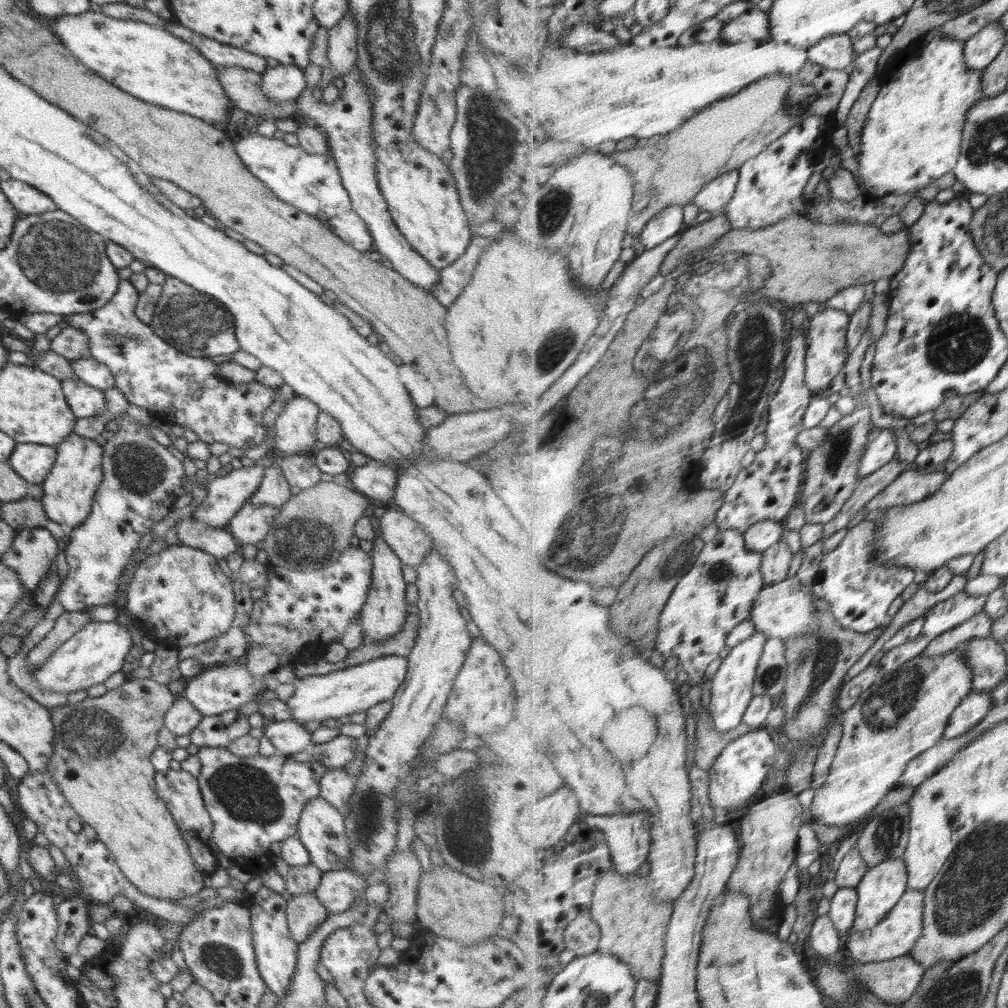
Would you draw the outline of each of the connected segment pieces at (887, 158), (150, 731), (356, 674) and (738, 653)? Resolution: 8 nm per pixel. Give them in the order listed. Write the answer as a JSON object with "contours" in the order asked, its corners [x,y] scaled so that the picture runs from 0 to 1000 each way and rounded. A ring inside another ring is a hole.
{"contours":[[[[923,31],[919,33],[914,41],[910,41],[907,45],[912,44],[913,49],[907,57],[899,59],[895,65],[891,67],[886,67],[886,74],[880,82],[876,82],[875,89],[873,90],[872,96],[867,103],[863,114],[861,115],[861,120],[859,121],[859,126],[857,127],[857,132],[855,133],[855,139],[853,141],[853,153],[851,158],[851,186],[854,188],[852,194],[847,198],[840,198],[837,200],[832,196],[824,193],[824,198],[821,201],[809,201],[806,198],[803,208],[801,208],[798,214],[803,217],[808,217],[813,221],[823,222],[823,221],[864,221],[869,220],[871,214],[878,214],[883,216],[884,214],[889,214],[892,210],[904,199],[907,198],[911,192],[913,187],[919,187],[923,185],[927,179],[938,175],[940,171],[946,171],[952,163],[951,159],[955,149],[956,140],[956,127],[958,126],[958,120],[960,120],[960,111],[968,105],[973,99],[979,97],[976,87],[976,76],[977,71],[975,69],[966,69],[961,66],[957,57],[957,50],[959,47],[959,40],[945,39],[937,35],[934,35],[931,31]]],[[[127,673],[123,679],[117,683],[107,684],[107,687],[99,691],[85,691],[82,695],[73,697],[72,699],[60,699],[53,701],[51,712],[56,720],[56,733],[54,734],[54,746],[46,760],[50,770],[55,774],[60,786],[63,789],[65,796],[77,807],[77,810],[88,817],[96,825],[96,830],[106,839],[110,847],[113,848],[115,858],[123,869],[131,876],[139,885],[145,886],[147,889],[152,889],[157,892],[165,892],[176,896],[184,889],[190,889],[200,883],[204,879],[202,867],[194,862],[192,852],[188,847],[186,835],[181,832],[179,822],[173,815],[171,809],[167,806],[164,796],[157,790],[154,785],[154,768],[155,764],[150,757],[150,750],[153,743],[158,739],[156,732],[157,728],[163,721],[163,710],[165,705],[172,699],[176,688],[172,688],[165,680],[159,679],[150,673]]],[[[381,651],[374,655],[346,661],[321,670],[300,672],[292,678],[290,691],[283,696],[288,702],[290,716],[303,721],[304,716],[336,714],[352,706],[362,706],[376,696],[387,695],[405,667],[405,655],[399,651]]],[[[752,627],[746,633],[730,641],[726,648],[717,655],[714,665],[709,669],[706,681],[705,708],[710,716],[710,724],[715,728],[726,726],[738,717],[739,708],[750,689],[752,663],[756,652],[759,651],[760,639],[765,634],[764,630]]]]}

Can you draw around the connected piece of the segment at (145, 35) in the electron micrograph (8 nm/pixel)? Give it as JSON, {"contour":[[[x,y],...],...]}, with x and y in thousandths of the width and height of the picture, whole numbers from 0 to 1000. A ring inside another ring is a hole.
{"contour":[[[91,10],[81,14],[58,16],[47,20],[46,24],[60,42],[81,63],[85,64],[85,67],[89,67],[110,84],[120,87],[138,99],[198,117],[204,122],[226,121],[228,113],[233,111],[232,105],[225,98],[218,83],[215,66],[205,61],[202,55],[198,54],[189,44],[183,42],[161,27],[149,26],[149,24],[136,20],[111,18],[102,12],[95,13]]]}

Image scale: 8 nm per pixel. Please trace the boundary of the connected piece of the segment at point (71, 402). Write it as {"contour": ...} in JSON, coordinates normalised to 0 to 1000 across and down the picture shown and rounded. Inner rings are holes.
{"contour":[[[77,375],[63,376],[60,378],[62,388],[63,388],[65,399],[77,415],[91,415],[104,408],[105,394],[103,388],[91,385]]]}

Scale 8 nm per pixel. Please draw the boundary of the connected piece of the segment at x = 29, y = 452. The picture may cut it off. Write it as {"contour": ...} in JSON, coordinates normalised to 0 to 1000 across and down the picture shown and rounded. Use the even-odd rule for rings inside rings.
{"contour":[[[15,439],[7,459],[30,481],[41,481],[56,455],[55,443],[34,439]]]}

